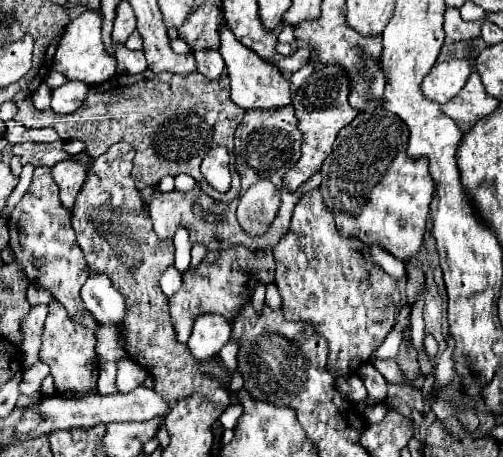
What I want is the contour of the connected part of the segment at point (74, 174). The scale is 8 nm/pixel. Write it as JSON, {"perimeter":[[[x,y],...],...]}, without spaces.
{"perimeter":[[[67,158],[59,164],[55,164],[51,168],[51,174],[53,174],[53,180],[59,186],[59,196],[61,196],[63,206],[67,210],[71,210],[73,202],[75,202],[75,196],[79,194],[83,182],[85,182],[87,166],[79,160],[75,160],[75,158]]]}

